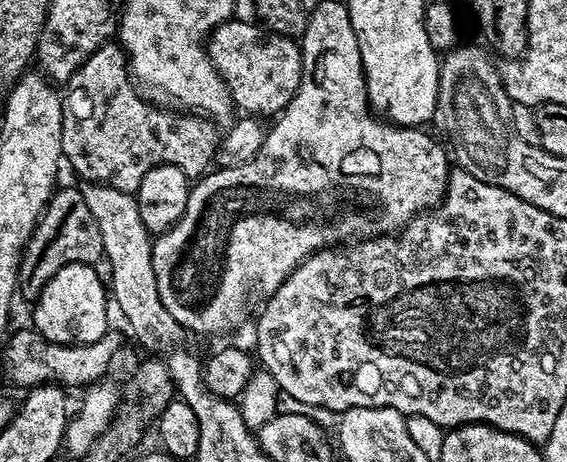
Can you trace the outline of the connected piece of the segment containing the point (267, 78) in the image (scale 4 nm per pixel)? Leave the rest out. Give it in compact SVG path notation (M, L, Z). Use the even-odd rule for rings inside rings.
M234 18L217 25L207 43L207 53L213 66L221 74L231 92L231 99L236 109L244 108L244 113L256 118L274 117L283 111L283 107L297 94L301 74L303 73L303 54L300 45L292 37L282 36L273 31L264 31L258 23L237 21Z

